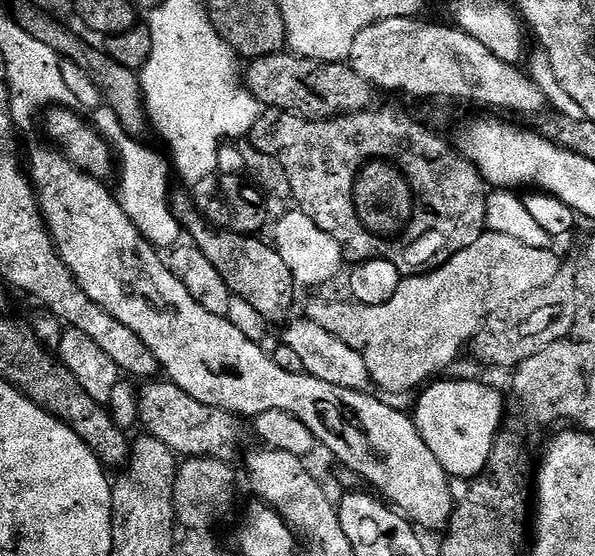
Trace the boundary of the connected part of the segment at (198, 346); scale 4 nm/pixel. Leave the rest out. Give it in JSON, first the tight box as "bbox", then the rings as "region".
{"bbox":[26,147,454,529],"region":[[[55,147],[36,148],[32,157],[27,157],[26,168],[30,173],[36,199],[40,201],[40,213],[44,216],[44,224],[52,235],[56,245],[56,253],[66,262],[72,272],[76,284],[86,290],[86,294],[106,314],[118,318],[122,326],[130,326],[142,342],[154,354],[157,365],[163,375],[177,384],[190,398],[198,398],[198,402],[206,402],[206,406],[221,408],[227,412],[235,412],[241,418],[251,418],[258,414],[266,414],[266,410],[286,410],[286,414],[294,414],[298,422],[306,422],[306,430],[314,434],[317,445],[325,448],[332,456],[337,456],[349,472],[356,473],[365,485],[373,484],[390,503],[401,508],[410,519],[424,528],[447,529],[448,519],[452,517],[454,496],[448,483],[450,477],[445,472],[438,458],[430,454],[430,446],[422,442],[422,434],[416,428],[416,421],[407,411],[388,404],[387,399],[371,396],[371,391],[348,389],[330,385],[307,372],[290,374],[272,361],[261,345],[233,326],[227,316],[210,314],[194,298],[190,298],[190,290],[170,274],[167,263],[161,253],[134,226],[132,219],[122,210],[119,199],[108,193],[108,184],[81,172],[74,167],[63,152]]]}

